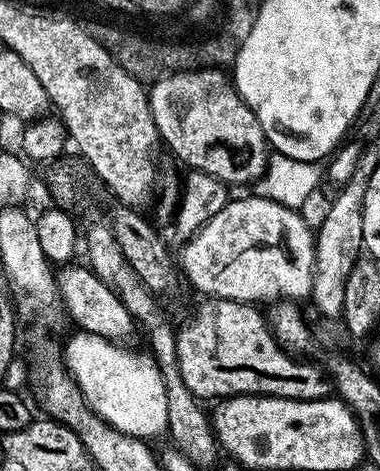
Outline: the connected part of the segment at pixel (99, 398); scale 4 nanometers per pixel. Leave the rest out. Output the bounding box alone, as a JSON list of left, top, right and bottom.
[63,331,169,440]

